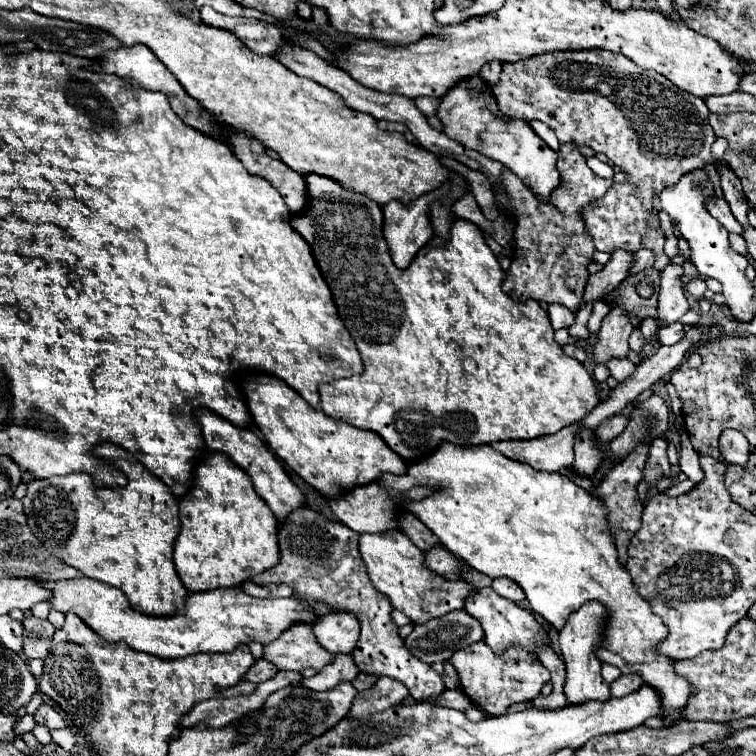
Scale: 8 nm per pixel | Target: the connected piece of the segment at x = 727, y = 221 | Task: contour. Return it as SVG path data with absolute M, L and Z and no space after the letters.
M715 196L715 198L711 198L709 202L705 202L705 208L707 208L709 214L711 214L715 220L719 220L729 232L741 234L741 226L735 222L735 218L733 218L733 214L731 214L731 210L729 210L729 204L727 204L721 196Z

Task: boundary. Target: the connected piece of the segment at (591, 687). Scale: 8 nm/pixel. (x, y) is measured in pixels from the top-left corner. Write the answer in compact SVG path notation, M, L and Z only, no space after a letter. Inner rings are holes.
M587 602L581 610L569 616L565 628L559 634L559 646L561 646L561 654L567 668L563 692L565 692L567 704L571 706L585 704L589 700L607 702L611 698L609 684L601 678L601 662L593 656L593 650L603 642L601 638L603 628L605 628L605 606L599 606L599 602Z

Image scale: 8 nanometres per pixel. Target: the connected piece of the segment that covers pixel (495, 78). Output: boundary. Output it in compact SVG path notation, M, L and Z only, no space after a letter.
M491 62L489 66L483 66L481 70L481 78L489 84L489 86L495 86L499 82L499 74L501 74L501 64L499 62Z

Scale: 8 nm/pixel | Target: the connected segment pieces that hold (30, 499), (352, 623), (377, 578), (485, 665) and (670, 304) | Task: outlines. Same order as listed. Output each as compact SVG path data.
M103 444L95 448L95 454L105 456L107 462L113 462L113 466L125 470L129 484L125 488L93 488L89 476L85 476L87 480L83 478L81 484L71 484L69 476L33 480L29 482L27 494L23 498L29 530L43 542L49 554L57 556L67 566L77 568L87 578L95 578L119 588L127 596L133 610L149 616L173 616L183 612L189 592L177 578L173 564L173 544L181 530L177 498L171 494L165 482L139 466L129 452L111 444Z
M351 612L325 614L313 626L319 644L331 654L351 654L359 640L359 630L359 618Z
M391 530L389 534L361 534L359 550L373 586L385 594L391 606L401 610L413 624L425 624L431 618L463 608L465 596L475 590L461 580L453 582L425 568L423 552L417 550L417 546L399 530Z
M481 640L457 650L451 656L451 664L457 670L461 692L471 700L473 706L489 716L505 714L511 704L535 700L541 694L543 684L551 680L549 670L545 670L545 666L541 666L541 662L521 646L509 646L503 654L497 654Z
M669 262L661 270L661 290L659 290L659 320L657 328L679 322L681 316L689 310L685 298L685 284L681 282L683 264Z

